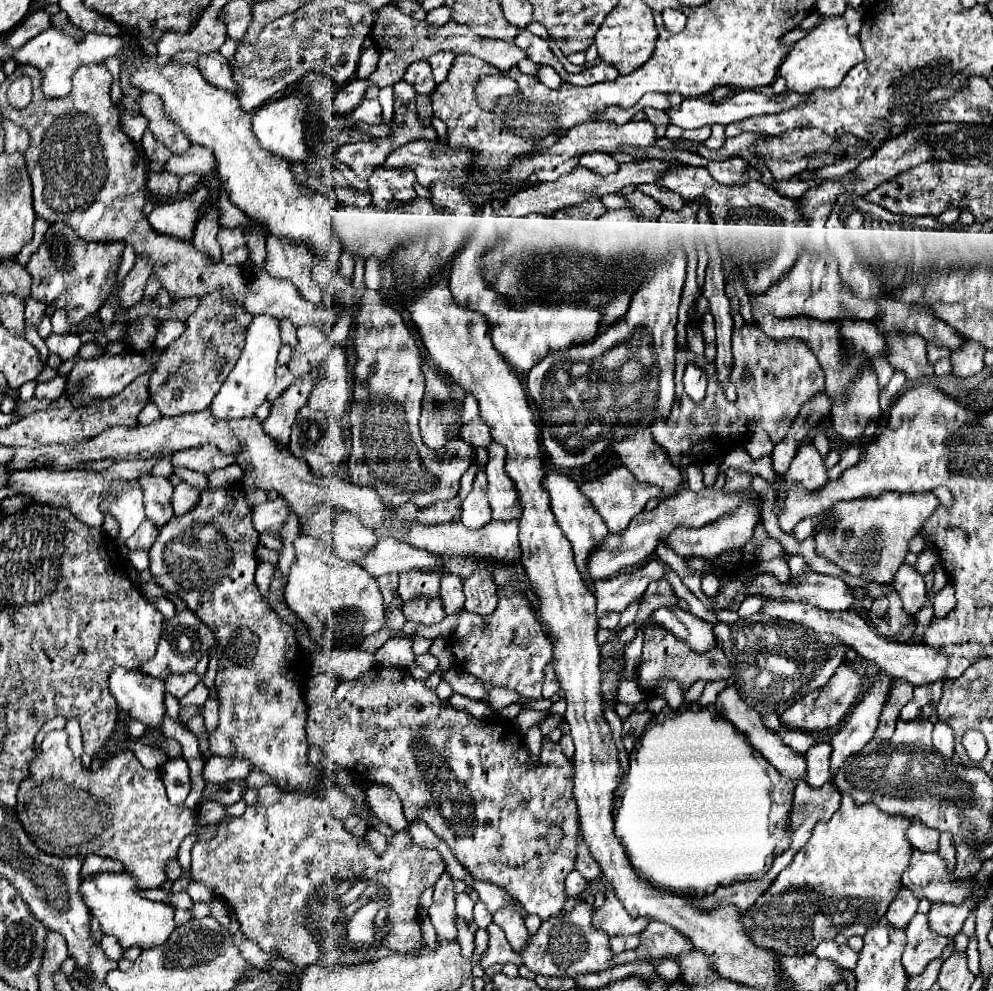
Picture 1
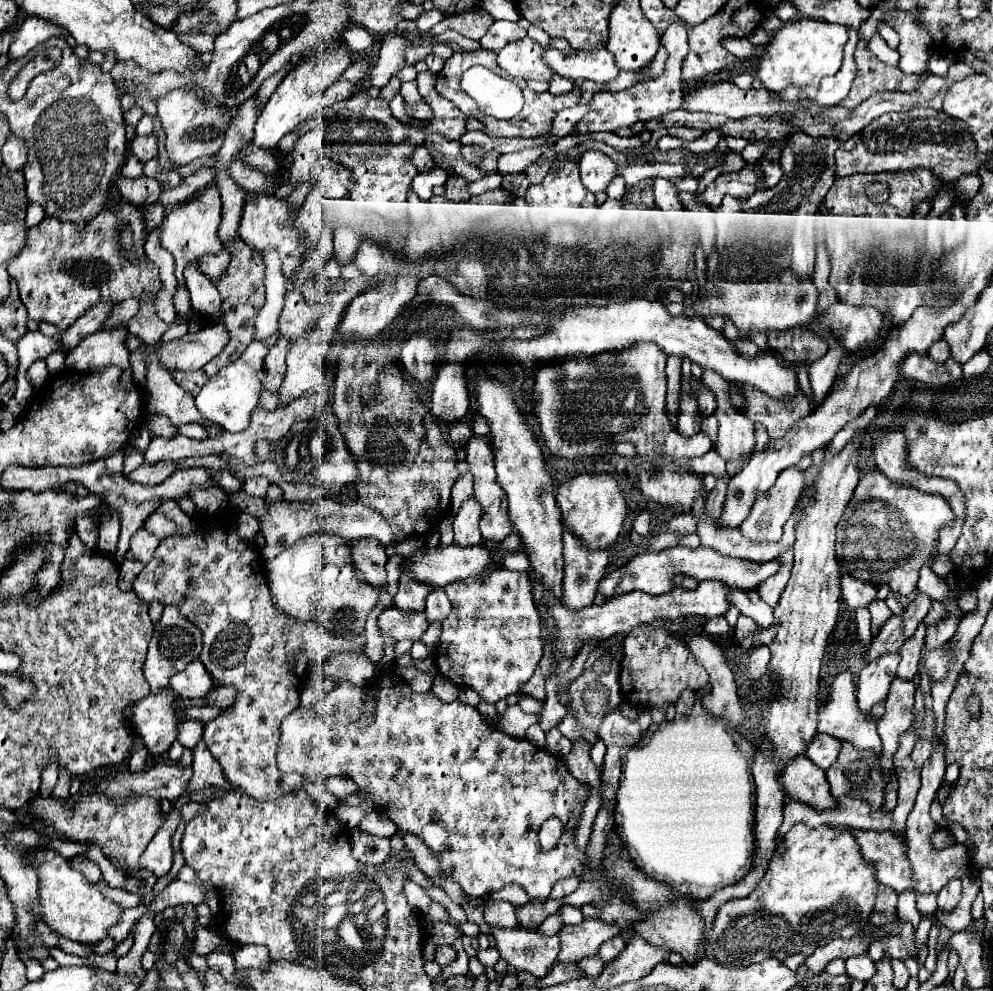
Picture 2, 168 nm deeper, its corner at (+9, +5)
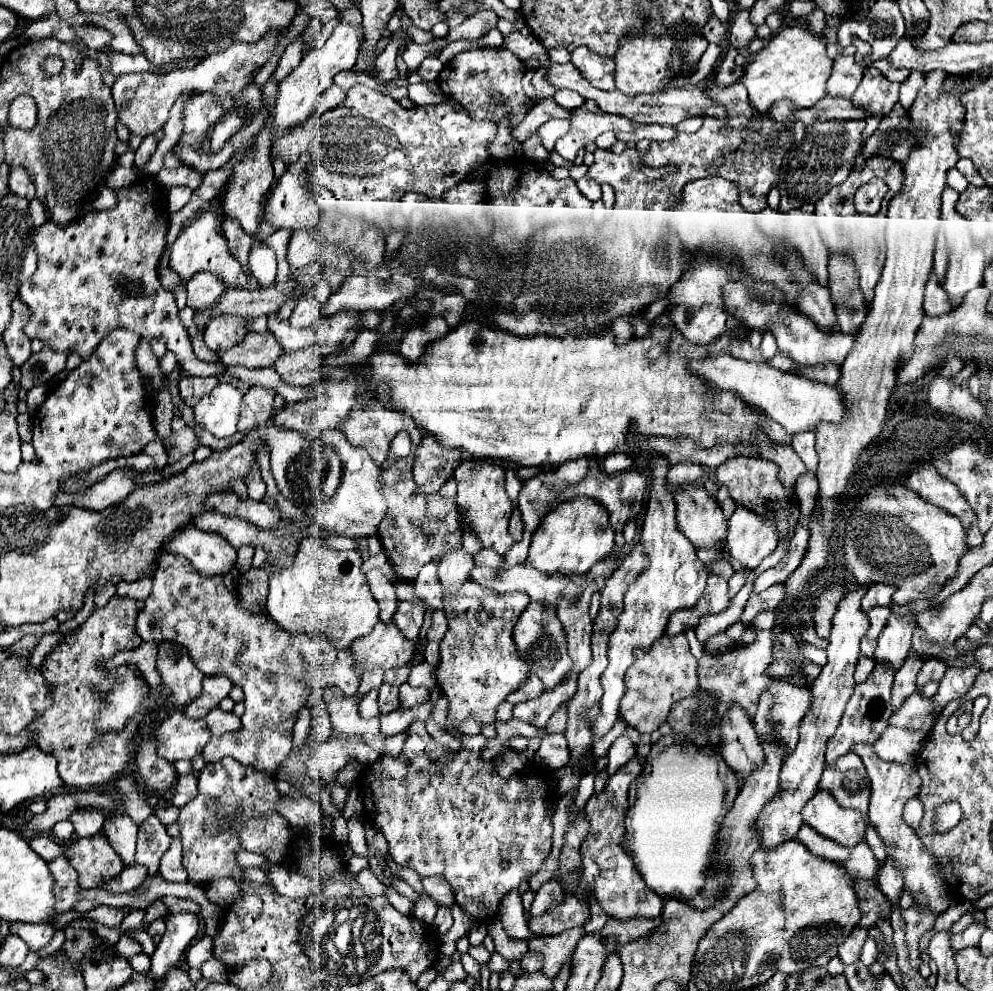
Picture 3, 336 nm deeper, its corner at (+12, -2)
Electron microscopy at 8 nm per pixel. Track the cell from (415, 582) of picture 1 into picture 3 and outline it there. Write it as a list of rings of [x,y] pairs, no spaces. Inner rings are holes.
[[[399,601],[393,623],[403,633],[403,637],[409,637],[409,641],[413,641],[417,645],[419,643],[419,629],[423,625],[423,615],[425,615],[425,611],[421,605],[415,605],[409,601]]]

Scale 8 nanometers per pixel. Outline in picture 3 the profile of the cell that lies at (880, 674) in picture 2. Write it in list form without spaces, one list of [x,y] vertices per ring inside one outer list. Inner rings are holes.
[[[891,613],[883,633],[879,635],[879,645],[875,651],[875,659],[891,661],[895,669],[899,669],[911,651],[911,637],[915,627],[915,615],[895,615]]]

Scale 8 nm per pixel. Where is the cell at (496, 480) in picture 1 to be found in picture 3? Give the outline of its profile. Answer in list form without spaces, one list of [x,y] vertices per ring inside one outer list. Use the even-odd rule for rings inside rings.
[[[463,461],[455,469],[457,481],[457,513],[459,525],[477,533],[485,549],[493,549],[499,555],[505,555],[507,549],[515,543],[509,535],[509,519],[513,513],[513,503],[505,493],[505,469],[491,461]]]

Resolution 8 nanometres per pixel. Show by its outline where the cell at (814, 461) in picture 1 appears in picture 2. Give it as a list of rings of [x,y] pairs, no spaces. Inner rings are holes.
[[[786,468],[778,474],[778,480],[776,484],[766,492],[766,494],[760,494],[754,502],[754,508],[750,512],[750,516],[742,522],[740,530],[742,534],[746,534],[746,538],[754,540],[754,542],[774,542],[774,540],[780,540],[782,536],[782,526],[784,522],[790,518],[798,498],[802,496],[802,490],[804,490],[804,470],[800,468]]]

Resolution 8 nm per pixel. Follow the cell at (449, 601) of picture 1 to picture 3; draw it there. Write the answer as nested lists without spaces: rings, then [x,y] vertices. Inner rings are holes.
[[[435,611],[433,613],[433,623],[431,623],[429,631],[427,631],[427,639],[429,641],[441,641],[445,631],[447,631],[447,617],[445,617],[443,611]]]

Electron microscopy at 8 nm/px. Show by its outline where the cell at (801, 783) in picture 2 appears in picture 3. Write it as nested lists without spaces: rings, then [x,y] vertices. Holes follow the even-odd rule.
[[[817,791],[813,799],[803,809],[803,821],[813,827],[823,837],[831,837],[831,841],[839,841],[839,845],[859,845],[859,841],[865,841],[865,831],[869,825],[867,813],[859,813],[857,809],[843,809],[837,805],[837,801],[827,791]]]

